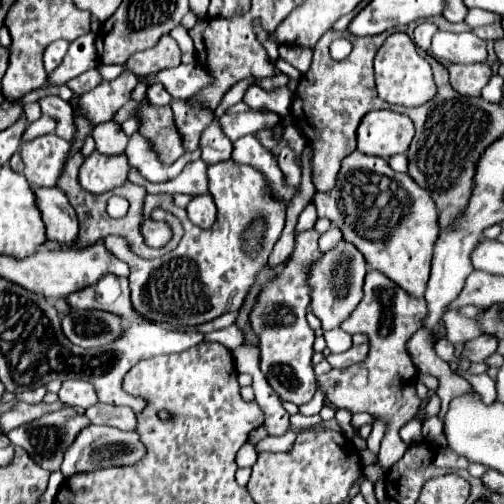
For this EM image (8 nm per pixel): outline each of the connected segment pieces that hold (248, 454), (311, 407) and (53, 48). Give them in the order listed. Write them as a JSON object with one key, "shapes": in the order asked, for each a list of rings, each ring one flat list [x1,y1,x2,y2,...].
{"shapes":[[[248,442,240,448,240,452,238,452,238,456,236,456,236,460,238,460,238,466,240,466,240,468,244,468,244,466,252,466,252,464,256,462,256,458,258,458,258,454,256,454,254,446,252,446,252,444,248,444]],[[317,388,316,394,312,400,302,406,299,406,299,413,305,416,319,414,324,406,325,394]],[[58,40,58,42,52,42,52,44,46,48,46,52,44,52,44,68,46,68,48,74,54,72,54,68,58,68,58,64,62,62,62,58,64,58,66,52,68,52,68,46,70,46,70,42]]]}

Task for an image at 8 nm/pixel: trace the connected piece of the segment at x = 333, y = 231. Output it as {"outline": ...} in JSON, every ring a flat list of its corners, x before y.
{"outline":[[332,226,330,230,326,230,322,236,320,236,320,252,328,252,330,248,334,248,342,238,342,232,338,232,336,226]]}

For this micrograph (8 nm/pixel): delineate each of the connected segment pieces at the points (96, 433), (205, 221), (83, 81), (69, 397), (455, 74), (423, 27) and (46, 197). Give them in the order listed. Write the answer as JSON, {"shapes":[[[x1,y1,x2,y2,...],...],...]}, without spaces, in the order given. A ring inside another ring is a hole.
{"shapes":[[[92,424,84,428,74,440,74,444,66,450,66,456,62,462,62,476,70,478,78,472,92,472,92,470,104,468,106,466,104,462,116,462,116,466,130,466,142,460,144,454,146,454,146,446,140,442,140,436,136,432,122,432,118,428]],[[210,194,206,196,194,196,186,208,190,220,198,226,198,228,210,228,216,220,216,206]],[[92,68,92,70,82,72,82,76,76,76,74,80,70,80,70,86,68,86,68,88,70,88,74,94,86,94,86,92,94,90,100,82,102,82,100,72,98,72,96,68]],[[66,380,58,392,60,402,66,406,80,406,90,408,98,402,96,388,92,384,86,384,84,380]],[[486,63,452,64,448,66,450,84,462,96,480,96,489,82,492,71]],[[422,22,416,26,414,30,414,42,422,48,422,50,430,50,430,40,432,36,438,32,438,28,432,22]],[[36,188,36,204,46,224,46,236,60,246,74,246,78,238,78,218,60,188]]]}

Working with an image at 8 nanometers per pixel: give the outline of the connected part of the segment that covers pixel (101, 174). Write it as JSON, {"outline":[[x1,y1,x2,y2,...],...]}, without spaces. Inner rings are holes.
{"outline":[[92,152,80,166,80,184,84,190,92,194,110,192,126,182,128,170,130,164,124,154,104,156,100,152],[98,188,110,188,110,190,98,190]]}

